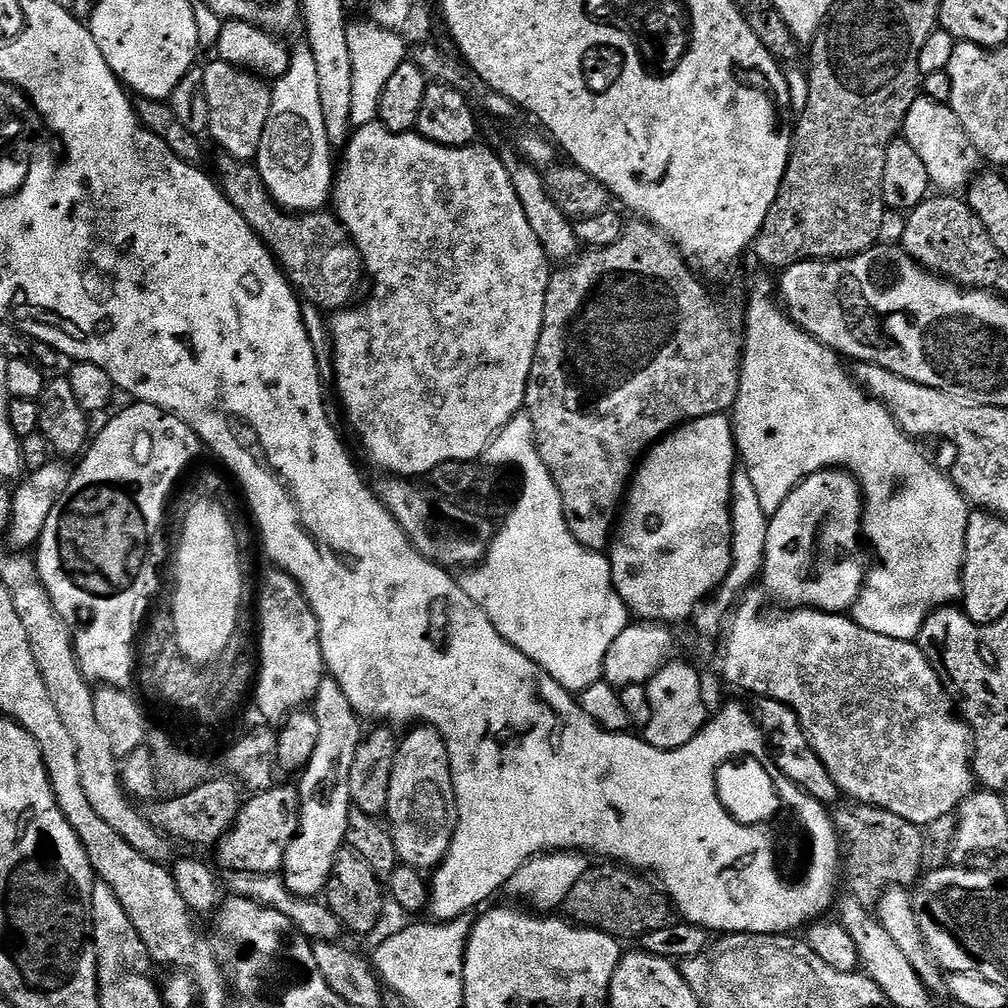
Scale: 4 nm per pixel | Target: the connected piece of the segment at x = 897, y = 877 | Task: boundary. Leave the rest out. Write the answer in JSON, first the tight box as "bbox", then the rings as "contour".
{"bbox":[834,802,925,906],"contour":[[[846,802],[841,806],[837,812],[834,812],[834,822],[836,818],[836,823],[834,823],[834,828],[837,832],[840,833],[841,841],[846,845],[846,884],[850,887],[851,895],[857,896],[864,904],[869,906],[875,905],[880,899],[880,895],[886,888],[891,884],[900,884],[905,886],[912,886],[919,881],[922,875],[922,865],[924,864],[924,844],[925,844],[925,833],[922,831],[921,825],[911,824],[906,818],[902,818],[898,814],[894,814],[890,810],[885,808],[876,808],[873,804],[862,804],[859,802]]]}

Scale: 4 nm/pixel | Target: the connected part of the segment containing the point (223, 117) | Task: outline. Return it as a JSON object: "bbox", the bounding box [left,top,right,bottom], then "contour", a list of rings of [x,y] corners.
{"bbox":[204,59,272,162],"contour":[[[213,59],[212,65],[204,68],[204,86],[207,105],[209,106],[209,126],[207,131],[221,144],[227,155],[236,160],[245,162],[255,161],[258,154],[258,146],[262,142],[262,130],[266,130],[266,118],[270,118],[270,102],[272,101],[272,89],[261,77],[245,72],[242,68],[236,68],[227,64],[225,60]]]}

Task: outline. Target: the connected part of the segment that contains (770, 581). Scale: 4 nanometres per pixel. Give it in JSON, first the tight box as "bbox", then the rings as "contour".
{"bbox":[762,470,866,614],"contour":[[[825,470],[808,476],[782,502],[780,509],[768,521],[762,577],[764,584],[793,609],[815,608],[818,612],[844,614],[860,599],[864,590],[866,563],[860,557],[862,521],[866,505],[862,489],[849,473],[843,470]]]}

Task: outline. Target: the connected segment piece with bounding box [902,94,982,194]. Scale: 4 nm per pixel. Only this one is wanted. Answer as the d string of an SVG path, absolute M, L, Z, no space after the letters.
M921 94L916 97L914 106L910 106L910 114L906 114L902 136L910 146L914 146L918 158L922 158L926 166L926 174L930 174L932 184L940 187L937 189L941 193L963 193L977 175L976 167L982 164L980 153L970 142L962 122L958 122L951 107L931 100L929 96Z

